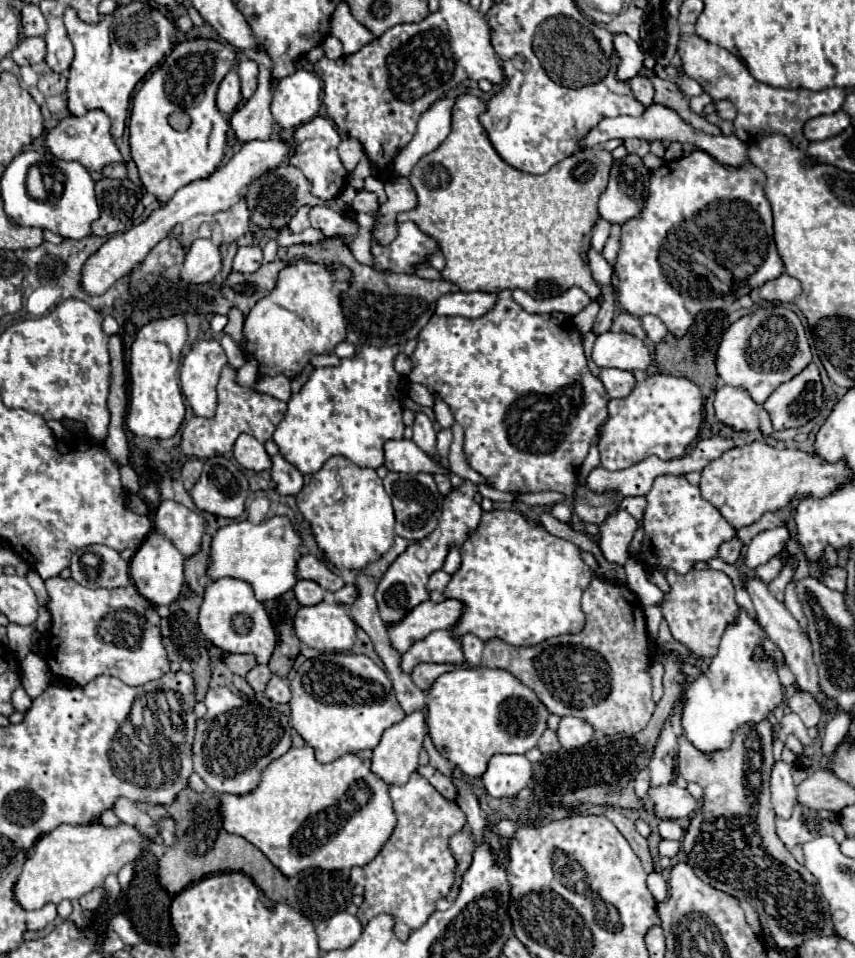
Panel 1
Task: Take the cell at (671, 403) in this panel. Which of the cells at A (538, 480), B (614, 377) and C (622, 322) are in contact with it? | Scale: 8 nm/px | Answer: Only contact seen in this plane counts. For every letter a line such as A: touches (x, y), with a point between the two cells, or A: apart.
A: touches (604, 422)
B: touches (624, 396)
C: apart

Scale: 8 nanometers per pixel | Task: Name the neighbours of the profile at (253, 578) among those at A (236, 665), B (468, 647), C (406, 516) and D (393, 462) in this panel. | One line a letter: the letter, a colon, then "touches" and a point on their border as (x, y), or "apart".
A: apart
B: apart
C: apart
D: apart

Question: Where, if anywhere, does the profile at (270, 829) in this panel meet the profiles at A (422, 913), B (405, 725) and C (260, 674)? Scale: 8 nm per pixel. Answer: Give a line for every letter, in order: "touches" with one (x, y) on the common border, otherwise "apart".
A: touches (389, 835)
B: touches (377, 776)
C: apart

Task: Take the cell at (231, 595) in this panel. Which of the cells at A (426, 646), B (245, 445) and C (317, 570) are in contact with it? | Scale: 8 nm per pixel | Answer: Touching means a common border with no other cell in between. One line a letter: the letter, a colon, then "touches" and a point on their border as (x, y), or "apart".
A: apart
B: apart
C: apart

